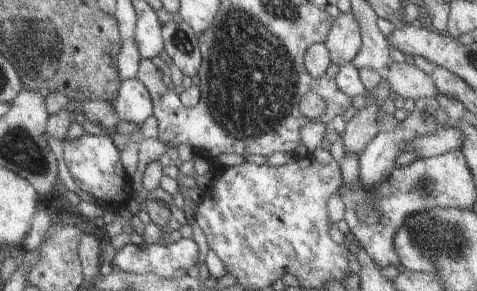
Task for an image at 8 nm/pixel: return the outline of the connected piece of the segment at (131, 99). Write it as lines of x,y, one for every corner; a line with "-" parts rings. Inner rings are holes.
135,77
119,82
111,107
118,121
132,122
138,127
152,115
149,93

